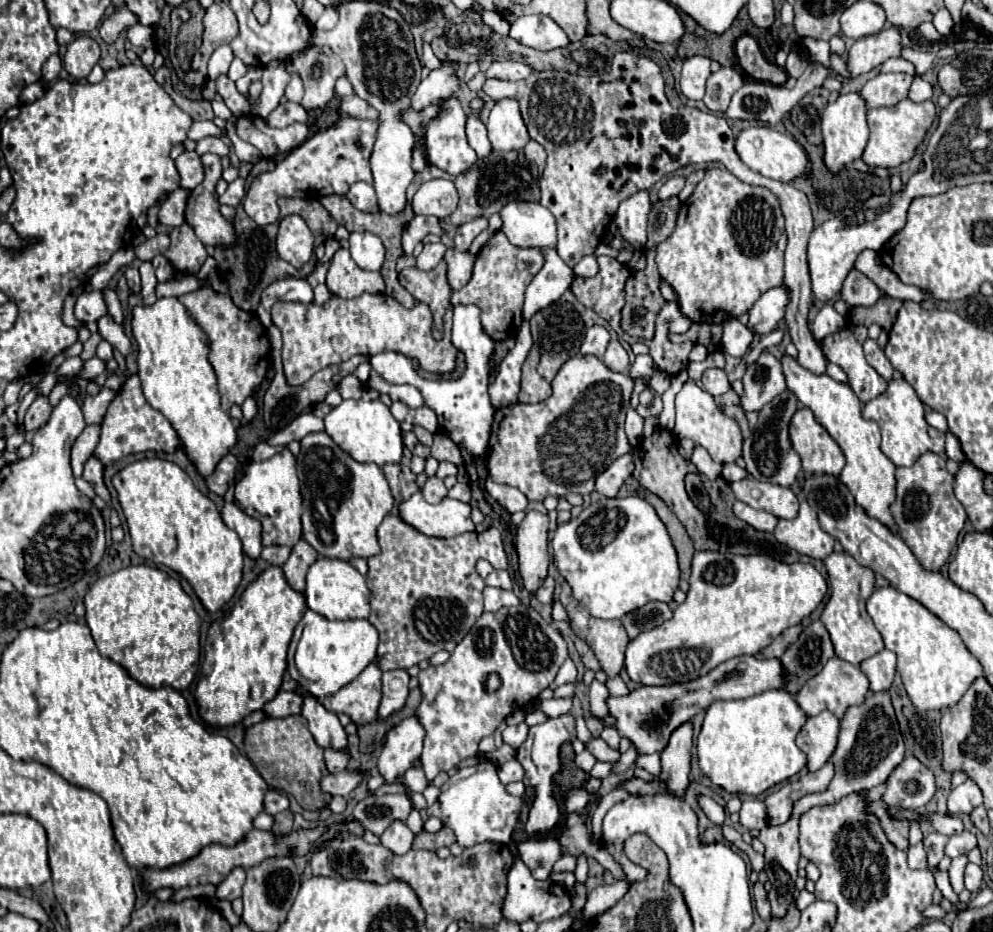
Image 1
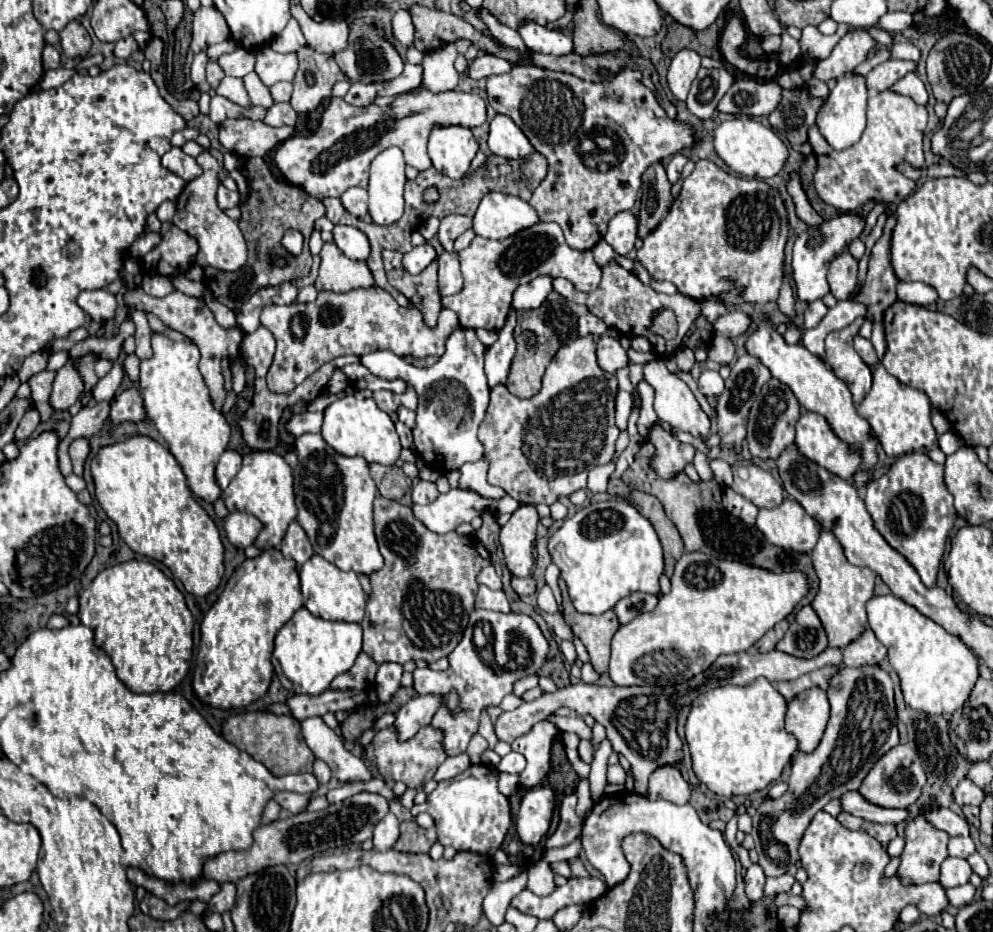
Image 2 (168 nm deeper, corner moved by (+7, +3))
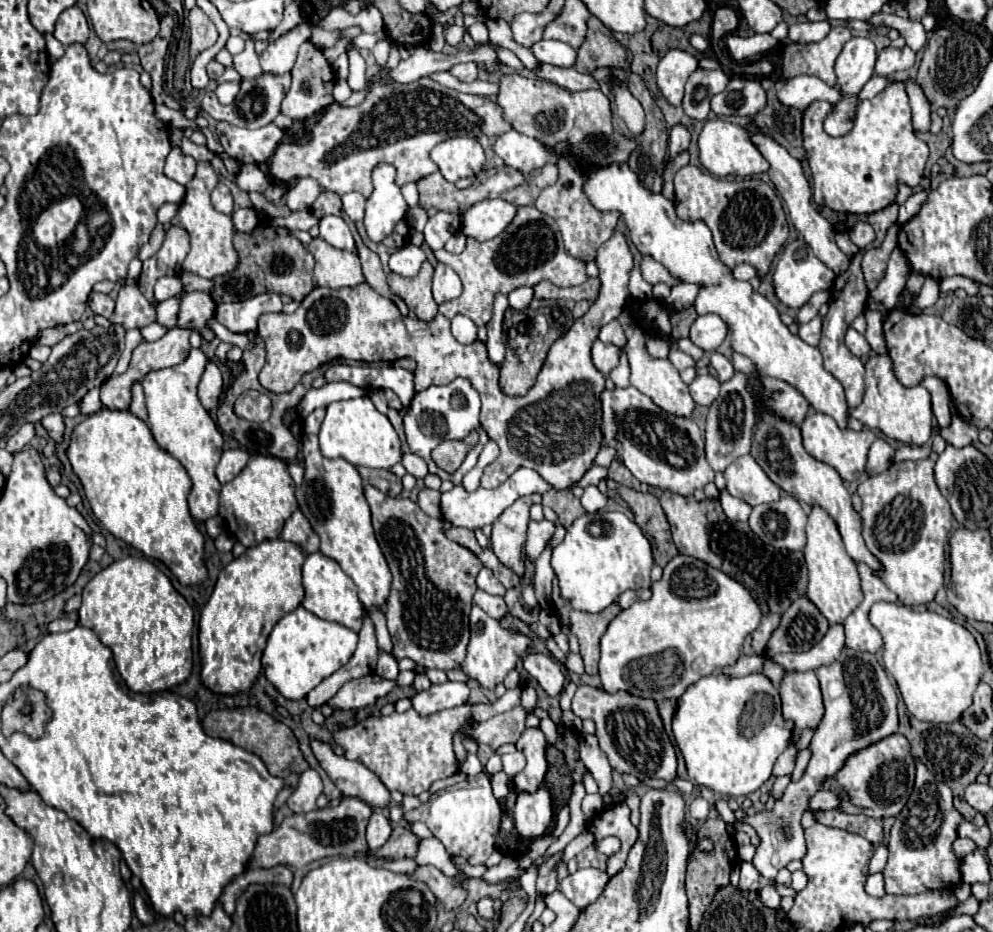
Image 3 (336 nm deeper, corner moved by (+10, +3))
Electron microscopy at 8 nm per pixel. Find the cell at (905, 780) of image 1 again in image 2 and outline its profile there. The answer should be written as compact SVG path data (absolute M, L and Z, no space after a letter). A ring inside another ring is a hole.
M898 744L896 748L890 748L872 766L868 776L864 778L864 784L860 784L858 792L870 804L876 804L880 808L908 808L920 798L924 784L926 784L926 774L920 764L920 758L916 756L916 752L912 752L912 748L908 748L908 744Z

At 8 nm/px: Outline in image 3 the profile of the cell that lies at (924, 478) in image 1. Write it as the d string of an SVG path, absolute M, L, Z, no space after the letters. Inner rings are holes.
M931 458L919 460L919 462L897 462L891 464L889 470L869 476L865 482L859 484L857 492L863 500L863 538L867 542L867 548L881 560L883 570L875 572L881 576L903 604L925 604L931 602L937 594L937 590L943 586L943 564L945 564L945 544L949 538L949 532L953 528L953 514L949 508L949 502L943 498L935 484L933 476L935 462Z

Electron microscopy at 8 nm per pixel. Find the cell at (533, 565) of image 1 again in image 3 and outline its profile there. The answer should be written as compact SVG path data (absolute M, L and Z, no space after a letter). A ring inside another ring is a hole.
M540 494L523 496L493 522L493 532L491 532L493 552L501 560L501 564L511 568L519 576L523 576L525 572L523 548L525 548L525 538L527 538L529 508L541 502Z

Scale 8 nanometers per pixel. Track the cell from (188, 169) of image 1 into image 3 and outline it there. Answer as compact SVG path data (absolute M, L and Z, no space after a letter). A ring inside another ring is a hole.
M173 148L165 160L165 176L179 184L187 184L195 176L195 164L197 162L183 154L181 148Z

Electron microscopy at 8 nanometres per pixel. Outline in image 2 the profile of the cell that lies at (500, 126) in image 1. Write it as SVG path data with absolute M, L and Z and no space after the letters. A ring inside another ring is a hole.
M498 114L490 122L488 146L494 154L508 160L520 160L536 152L530 140L524 136L524 132L512 122L512 118L502 116L502 114Z

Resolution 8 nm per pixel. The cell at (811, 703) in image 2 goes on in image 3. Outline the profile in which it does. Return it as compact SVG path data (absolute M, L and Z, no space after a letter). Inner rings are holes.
M785 672L779 694L783 700L785 720L791 720L797 730L817 730L825 708L815 672Z

